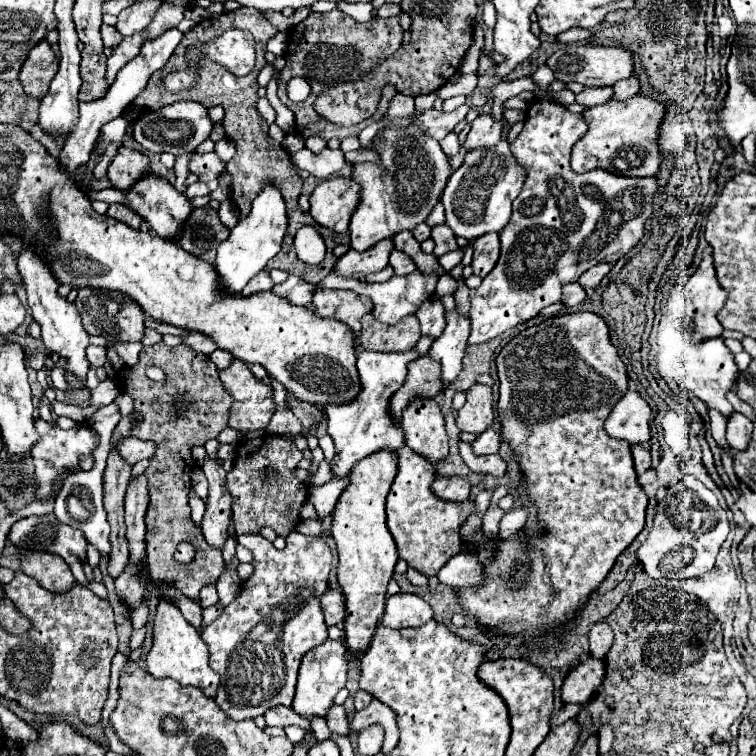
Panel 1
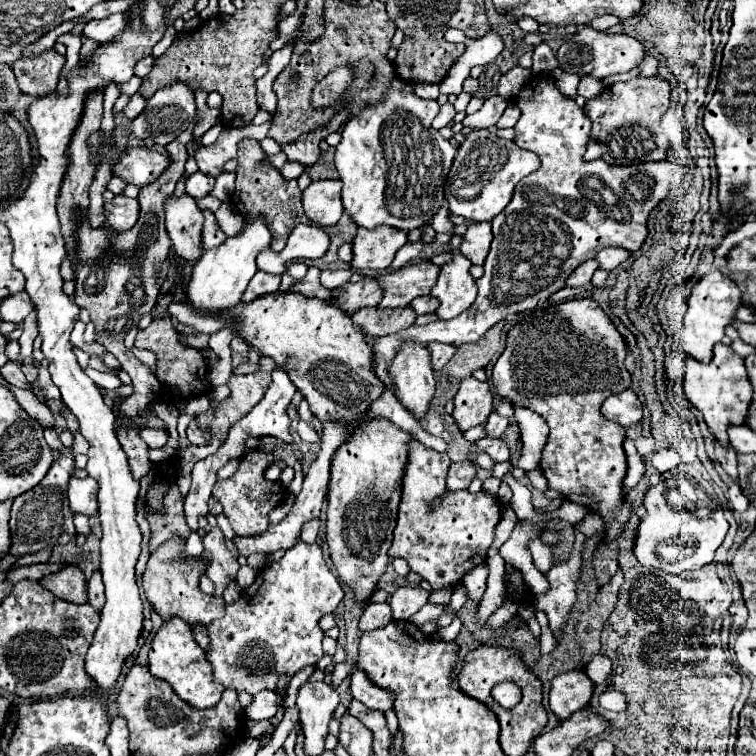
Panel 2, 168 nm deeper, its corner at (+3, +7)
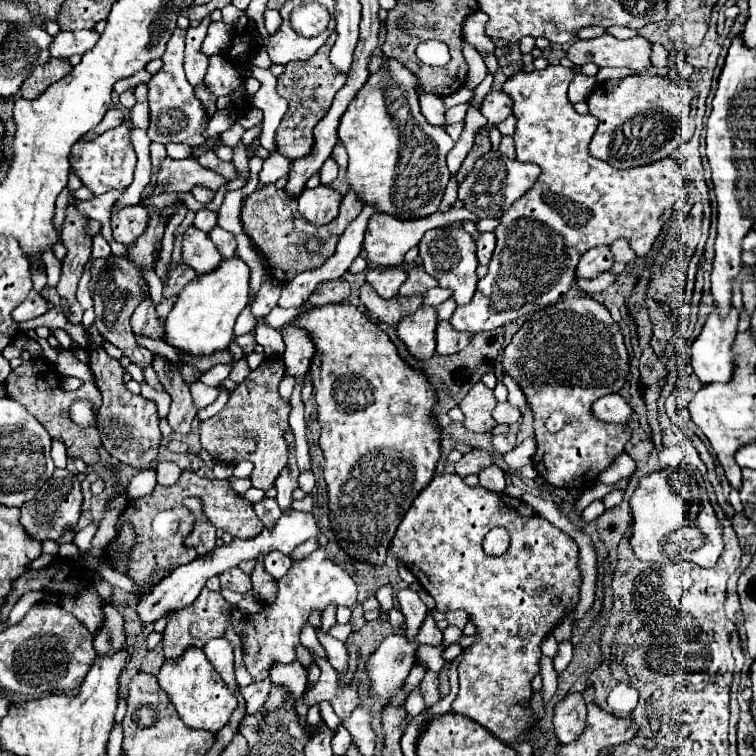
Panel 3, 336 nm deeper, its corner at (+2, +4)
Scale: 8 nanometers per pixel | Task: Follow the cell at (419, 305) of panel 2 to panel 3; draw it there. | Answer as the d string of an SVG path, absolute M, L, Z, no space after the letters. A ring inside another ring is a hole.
M436 286L436 288L430 288L430 290L424 294L424 304L426 304L426 306L438 306L440 302L448 300L450 296L452 296L450 288L440 288L440 286Z

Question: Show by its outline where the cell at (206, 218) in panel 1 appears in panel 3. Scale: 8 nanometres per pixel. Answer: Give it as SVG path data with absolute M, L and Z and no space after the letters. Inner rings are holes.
M214 226L208 236L210 236L210 240L216 244L218 252L220 252L224 258L236 256L236 238L234 238L232 232L226 232L226 230L222 230L220 226Z

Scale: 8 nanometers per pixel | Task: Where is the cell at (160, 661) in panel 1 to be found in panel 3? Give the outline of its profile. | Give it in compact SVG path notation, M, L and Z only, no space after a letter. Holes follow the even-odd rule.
M188 648L174 662L166 660L156 678L160 688L168 694L170 702L174 704L182 722L194 730L208 730L216 734L230 720L230 714L238 706L234 694L226 688L226 684L222 684L222 678L218 676L218 672L214 672L214 666L198 648Z

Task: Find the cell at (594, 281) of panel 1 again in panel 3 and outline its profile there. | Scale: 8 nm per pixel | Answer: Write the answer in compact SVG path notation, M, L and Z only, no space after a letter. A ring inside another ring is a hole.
M618 238L618 240L614 240L610 248L612 248L612 252L614 252L614 260L630 262L630 260L636 258L636 254L634 254L634 250L630 248L630 244L628 244L626 238Z

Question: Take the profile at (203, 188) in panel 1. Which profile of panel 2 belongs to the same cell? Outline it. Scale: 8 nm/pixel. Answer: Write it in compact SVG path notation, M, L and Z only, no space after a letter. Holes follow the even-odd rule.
M193 173L189 179L187 179L187 195L191 195L191 197L195 197L195 199L201 199L201 197L205 197L211 189L213 189L213 185L215 185L215 179L213 177L207 177L207 175L203 175L203 173Z

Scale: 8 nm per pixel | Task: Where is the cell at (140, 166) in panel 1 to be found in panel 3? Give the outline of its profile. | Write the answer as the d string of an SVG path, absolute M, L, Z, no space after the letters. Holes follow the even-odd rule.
M166 158L158 172L156 188L164 192L190 192L194 186L206 186L218 192L226 184L228 180L224 176L200 166L194 158L184 160Z

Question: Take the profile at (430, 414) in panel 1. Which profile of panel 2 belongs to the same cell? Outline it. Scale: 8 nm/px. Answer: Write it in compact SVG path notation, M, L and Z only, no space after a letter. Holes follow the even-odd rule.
M403 345L389 367L389 375L395 383L397 401L417 419L423 419L435 395L433 369L425 345Z

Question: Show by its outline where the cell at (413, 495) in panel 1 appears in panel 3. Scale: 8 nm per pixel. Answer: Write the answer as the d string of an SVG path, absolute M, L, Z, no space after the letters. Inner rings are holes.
M434 474L432 482L422 490L422 494L418 494L398 526L392 540L392 550L398 562L404 564L418 578L422 588L434 598L438 611L466 610L476 626L478 640L464 650L464 658L458 664L460 690L452 702L452 710L482 724L498 740L516 742L520 734L532 728L532 712L522 708L520 702L530 700L532 696L530 682L540 672L540 644L578 604L582 574L578 570L576 542L518 498L486 490L480 484L466 486L458 474ZM496 526L508 530L510 548L504 556L486 556L482 550L482 540ZM526 544L530 550L524 548ZM554 596L560 598L560 606L552 604Z

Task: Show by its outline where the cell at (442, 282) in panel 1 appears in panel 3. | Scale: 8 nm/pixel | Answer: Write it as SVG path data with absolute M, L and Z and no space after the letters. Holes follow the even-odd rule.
M432 228L424 234L422 242L418 244L420 258L422 258L422 268L432 274L438 280L438 286L452 288L454 290L454 300L458 306L470 302L476 290L476 244L474 238L464 230L464 228Z

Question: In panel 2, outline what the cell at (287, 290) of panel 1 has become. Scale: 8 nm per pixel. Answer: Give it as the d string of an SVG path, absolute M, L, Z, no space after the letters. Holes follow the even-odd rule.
M309 267L307 275L301 281L293 283L291 289L305 295L305 297L317 297L317 299L323 299L323 301L331 299L331 289L327 289L319 283L319 269L315 269L315 267Z

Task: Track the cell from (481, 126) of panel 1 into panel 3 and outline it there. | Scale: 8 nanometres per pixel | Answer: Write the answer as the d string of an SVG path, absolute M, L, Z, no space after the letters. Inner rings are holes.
M494 90L484 98L480 112L488 118L488 124L500 124L512 114L512 104L514 102L506 92Z

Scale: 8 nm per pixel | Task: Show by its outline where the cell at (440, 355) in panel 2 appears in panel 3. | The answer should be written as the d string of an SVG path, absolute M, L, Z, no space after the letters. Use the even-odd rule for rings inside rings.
M442 320L436 328L436 352L446 356L446 354L454 354L462 348L466 348L466 344L470 342L470 334L468 332L458 332L454 330L454 326L448 320Z

